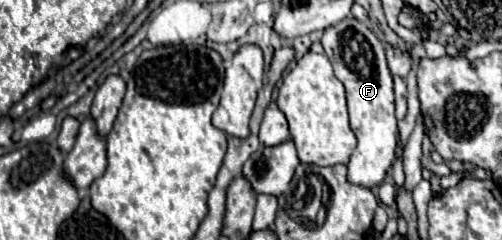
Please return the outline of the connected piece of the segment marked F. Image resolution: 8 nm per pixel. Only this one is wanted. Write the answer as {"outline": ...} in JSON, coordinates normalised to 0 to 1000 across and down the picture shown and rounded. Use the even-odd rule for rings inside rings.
{"outline":[[[693,67],[677,100],[645,125],[641,192],[665,275],[665,317],[689,367],[697,533],[713,575],[713,608],[693,675],[693,758],[733,792],[757,775],[773,700],[789,667],[793,525],[785,483],[785,367],[781,308],[769,267],[769,225],[757,167],[733,125],[729,100]]]}

